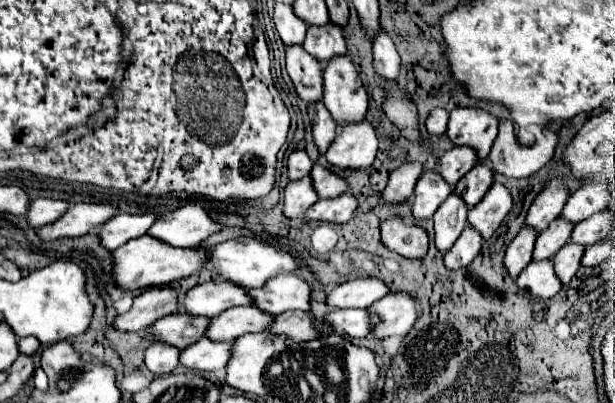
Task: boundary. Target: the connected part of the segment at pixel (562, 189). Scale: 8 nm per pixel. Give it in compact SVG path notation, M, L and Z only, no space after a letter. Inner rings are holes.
M553 179L533 201L527 213L525 225L529 225L537 233L545 231L549 223L559 217L559 211L563 209L563 203L567 201L567 197L569 193L567 193L565 183L561 179Z

